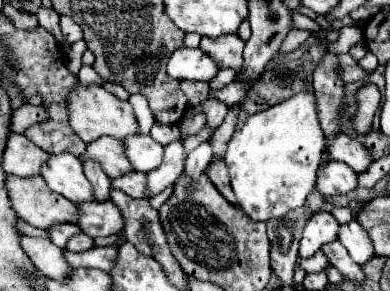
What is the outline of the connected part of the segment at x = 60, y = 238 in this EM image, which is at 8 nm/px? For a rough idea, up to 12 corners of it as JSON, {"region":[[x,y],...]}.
{"region":[[55,224],[49,240],[65,248],[73,234],[81,232],[75,224]]}

